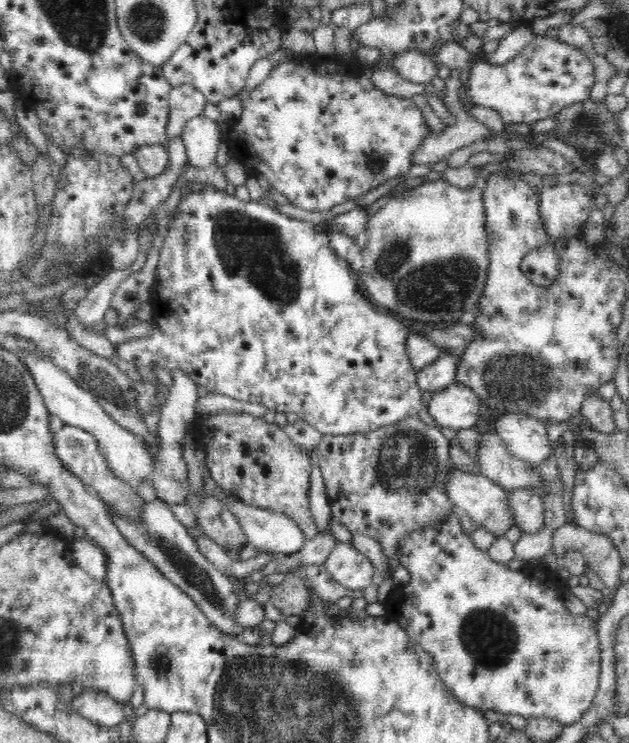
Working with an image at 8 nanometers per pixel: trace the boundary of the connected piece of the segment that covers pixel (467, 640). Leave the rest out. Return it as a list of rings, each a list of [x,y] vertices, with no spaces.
[[[454,512],[448,519],[443,519],[440,525],[429,525],[425,530],[415,531],[400,542],[402,547],[397,549],[397,558],[399,558],[401,566],[409,571],[410,581],[404,584],[402,594],[394,594],[388,600],[388,604],[385,604],[388,606],[388,610],[391,610],[390,614],[394,614],[394,616],[388,615],[388,618],[396,620],[397,624],[408,633],[408,636],[416,641],[426,653],[430,654],[430,657],[434,659],[434,667],[436,667],[439,677],[446,688],[456,697],[456,700],[475,708],[480,713],[494,710],[503,715],[518,714],[525,719],[549,718],[564,726],[572,724],[584,716],[595,698],[601,671],[601,651],[596,621],[590,620],[585,614],[582,616],[570,614],[564,606],[564,600],[556,600],[556,596],[560,596],[558,588],[542,586],[542,584],[538,584],[538,580],[524,576],[524,571],[512,570],[508,566],[490,559],[488,552],[481,552],[473,544],[472,538],[464,533],[460,520]]]

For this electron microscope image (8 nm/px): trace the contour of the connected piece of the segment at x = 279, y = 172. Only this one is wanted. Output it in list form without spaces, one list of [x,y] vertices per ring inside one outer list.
[[[287,60],[275,65],[269,76],[250,92],[250,98],[243,102],[242,116],[228,125],[224,139],[227,142],[230,156],[242,164],[248,177],[262,175],[272,185],[272,188],[283,194],[294,206],[308,210],[308,212],[324,212],[347,200],[358,198],[362,194],[366,195],[388,180],[408,176],[410,168],[413,166],[411,163],[412,154],[419,147],[428,131],[430,128],[422,117],[421,109],[415,105],[413,100],[384,94],[370,84],[370,80],[366,76],[340,76],[340,74],[322,74],[320,76],[314,70],[308,70],[300,64],[295,64],[294,61]]]

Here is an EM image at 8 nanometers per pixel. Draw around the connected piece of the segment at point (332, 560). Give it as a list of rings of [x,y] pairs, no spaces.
[[[349,543],[336,544],[324,567],[334,581],[350,588],[350,591],[364,590],[373,584],[375,569],[372,562]]]

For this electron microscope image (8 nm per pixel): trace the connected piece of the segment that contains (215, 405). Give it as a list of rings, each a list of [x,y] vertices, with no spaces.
[[[210,391],[207,395],[198,396],[196,411],[198,417],[221,412],[248,413],[263,417],[268,409],[262,404],[244,402]]]

